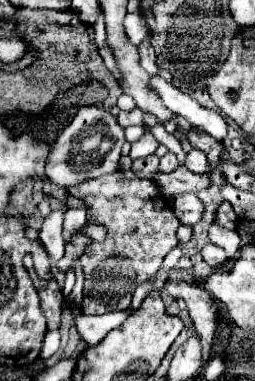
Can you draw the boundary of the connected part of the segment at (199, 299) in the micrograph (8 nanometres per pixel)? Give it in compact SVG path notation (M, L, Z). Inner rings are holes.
M166 282L166 292L174 298L184 298L190 318L194 322L194 330L202 340L202 358L204 362L212 356L212 344L216 336L216 322L214 322L214 300L212 296L198 284L190 282Z

